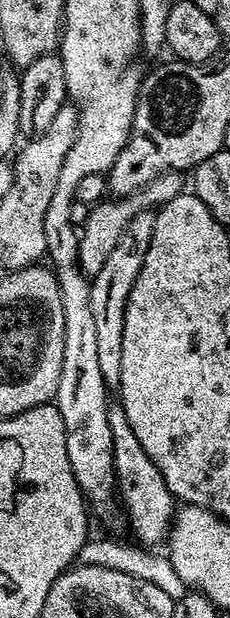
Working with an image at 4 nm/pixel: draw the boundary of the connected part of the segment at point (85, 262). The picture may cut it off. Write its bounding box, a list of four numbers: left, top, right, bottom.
[78,172,186,275]

